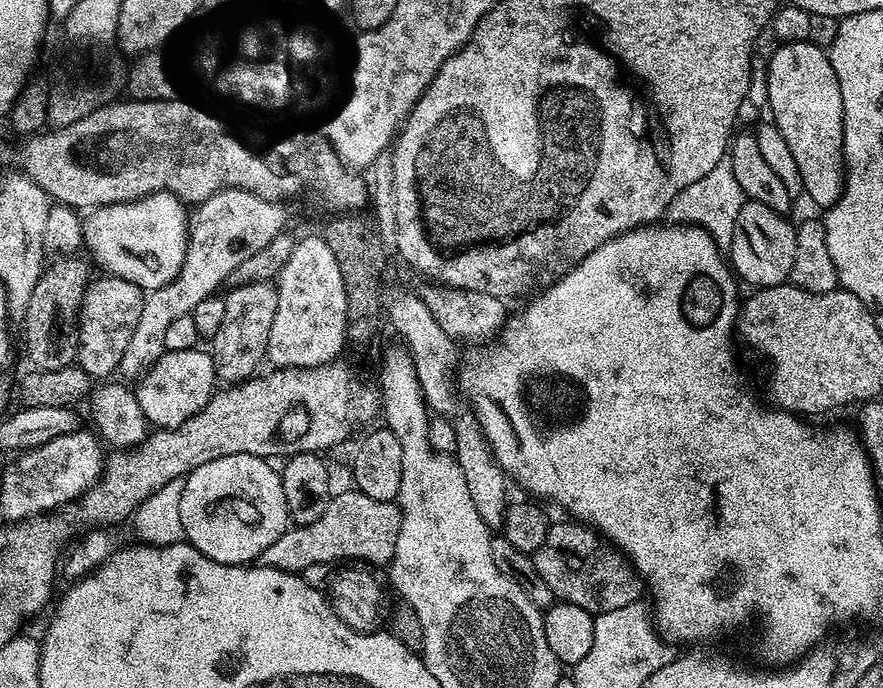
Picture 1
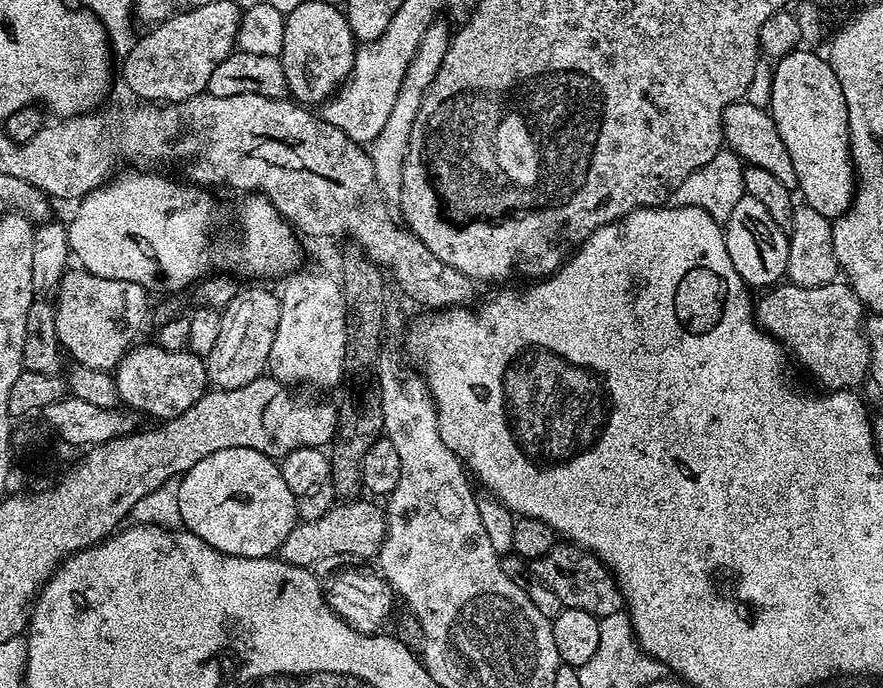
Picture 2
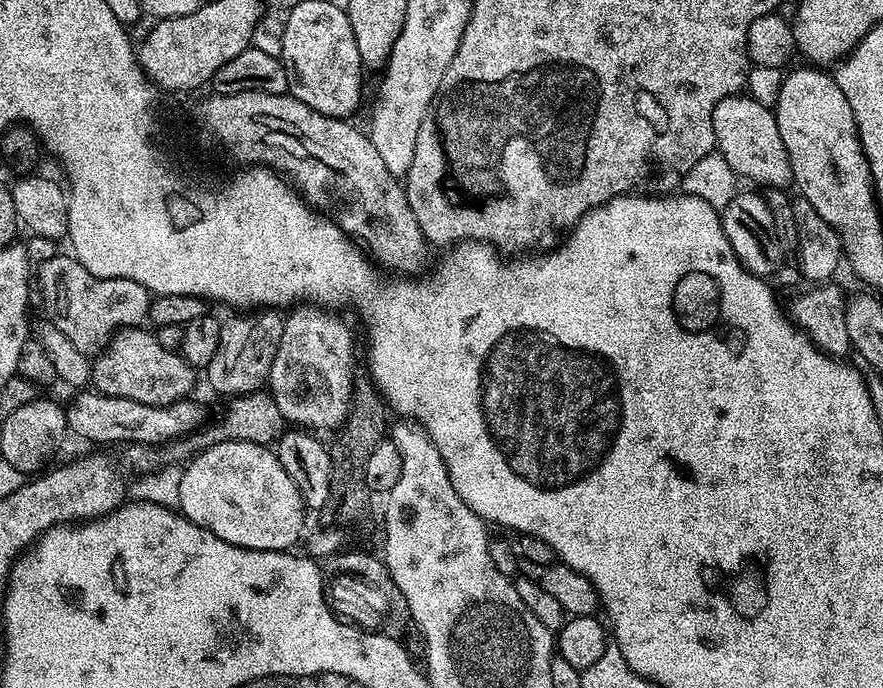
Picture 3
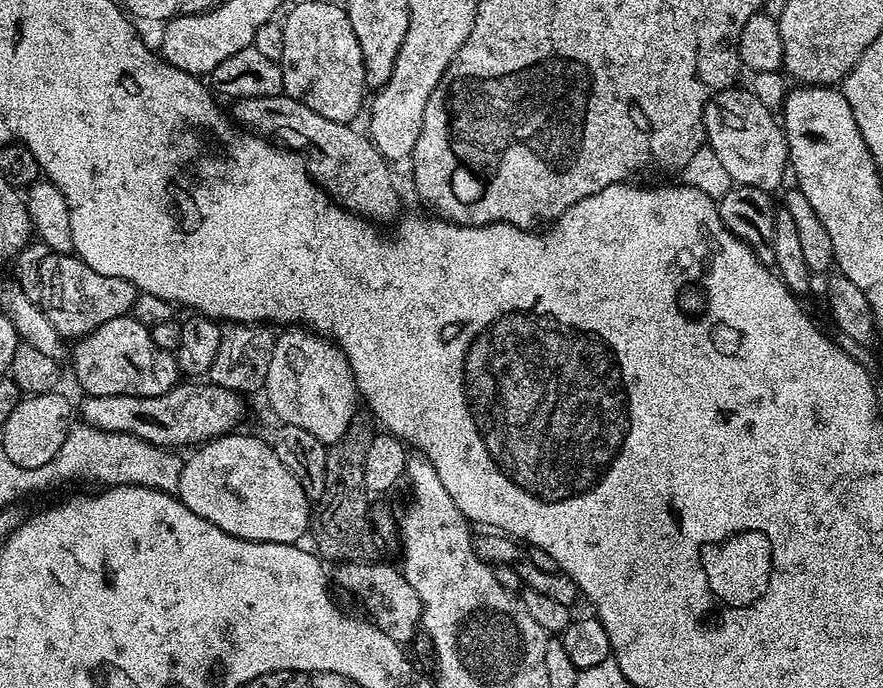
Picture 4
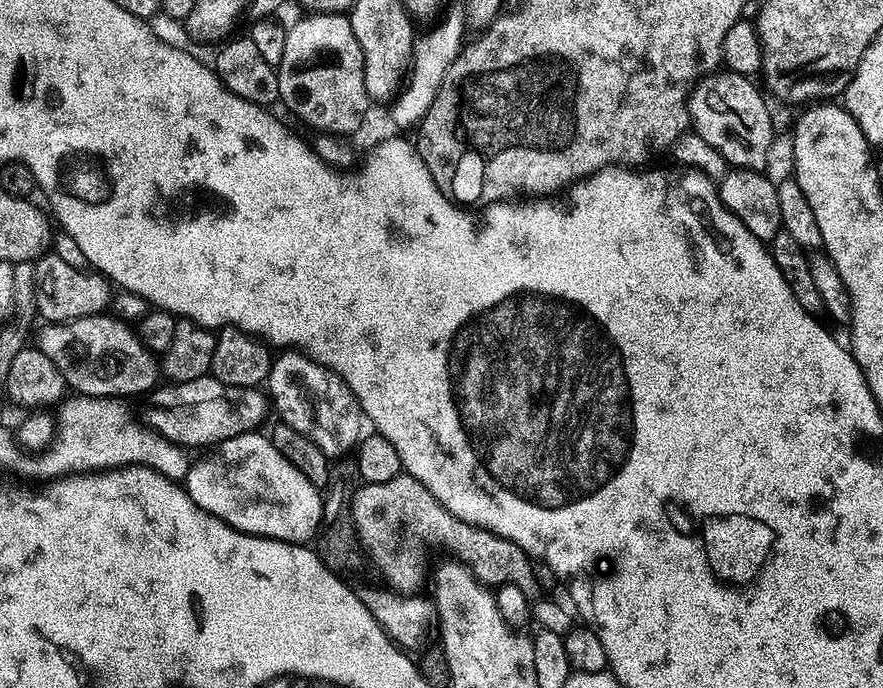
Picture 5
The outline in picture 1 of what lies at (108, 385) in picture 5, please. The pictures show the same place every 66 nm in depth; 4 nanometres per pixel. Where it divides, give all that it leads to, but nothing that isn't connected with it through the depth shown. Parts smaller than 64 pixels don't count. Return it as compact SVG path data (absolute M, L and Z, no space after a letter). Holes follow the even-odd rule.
M194 347L165 352L139 377L134 388L138 406L142 406L142 414L153 429L180 428L188 418L194 418L194 414L198 414L198 410L202 410L206 402L210 402L213 392L217 391L218 377L211 351L200 351L199 347Z

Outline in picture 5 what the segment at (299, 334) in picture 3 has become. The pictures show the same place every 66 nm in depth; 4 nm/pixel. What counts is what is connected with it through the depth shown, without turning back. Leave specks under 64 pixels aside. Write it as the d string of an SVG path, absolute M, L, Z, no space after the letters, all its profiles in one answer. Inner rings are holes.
M284 350L279 354L281 356L273 359L266 381L271 407L280 415L277 416L279 423L298 430L298 434L306 434L306 438L310 438L310 442L330 458L343 457L374 435L374 422L370 422L358 398L354 398L350 386L346 386L339 374L303 351Z

